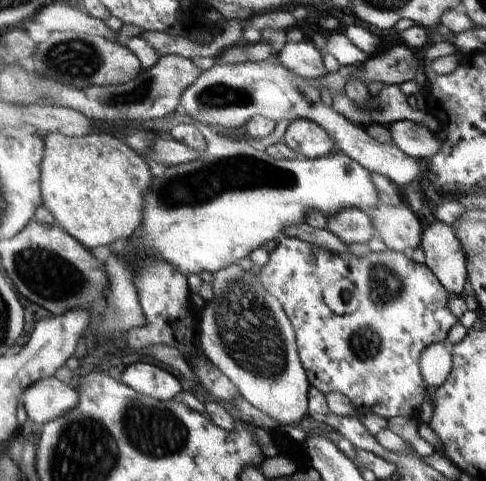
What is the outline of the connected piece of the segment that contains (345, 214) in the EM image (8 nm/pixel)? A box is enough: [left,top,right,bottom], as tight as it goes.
[326,208,377,244]

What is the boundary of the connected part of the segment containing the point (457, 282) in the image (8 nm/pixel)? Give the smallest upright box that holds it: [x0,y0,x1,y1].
[419,220,468,296]

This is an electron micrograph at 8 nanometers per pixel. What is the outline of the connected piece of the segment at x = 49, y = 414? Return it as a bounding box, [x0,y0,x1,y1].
[21,377,78,425]

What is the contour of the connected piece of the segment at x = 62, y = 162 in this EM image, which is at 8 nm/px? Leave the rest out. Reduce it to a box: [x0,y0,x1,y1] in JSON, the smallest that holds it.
[41,132,153,251]

